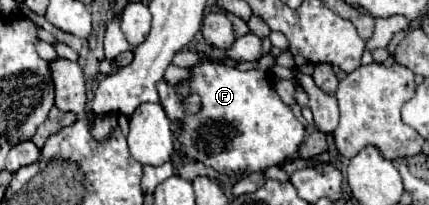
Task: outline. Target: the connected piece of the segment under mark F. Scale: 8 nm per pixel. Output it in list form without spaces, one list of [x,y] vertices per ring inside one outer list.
[[[213,62],[193,66],[191,70],[193,70],[191,80],[181,82],[179,90],[183,94],[197,92],[201,96],[201,112],[197,112],[195,116],[189,116],[183,122],[183,128],[175,132],[175,138],[181,144],[181,148],[177,148],[177,154],[195,158],[221,174],[237,176],[237,174],[251,174],[255,170],[265,170],[269,166],[279,166],[297,152],[299,144],[305,138],[305,126],[295,118],[289,106],[283,104],[267,72],[259,72],[255,68],[243,72],[233,66],[213,64]]]

